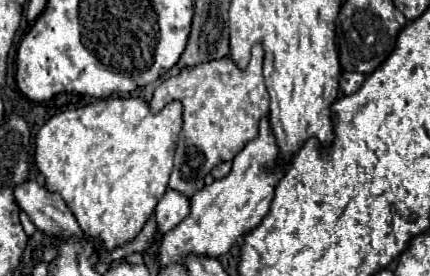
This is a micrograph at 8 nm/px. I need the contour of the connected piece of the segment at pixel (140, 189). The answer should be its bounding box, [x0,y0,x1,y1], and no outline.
[35,96,183,250]

